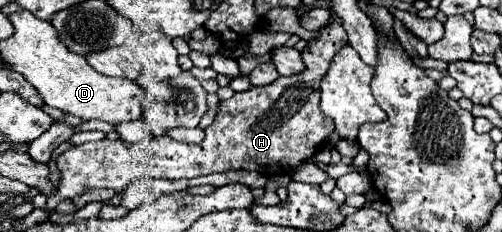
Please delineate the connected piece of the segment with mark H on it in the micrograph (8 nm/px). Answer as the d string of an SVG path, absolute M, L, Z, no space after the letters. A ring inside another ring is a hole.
M333 16L333 22L331 22L327 28L323 28L323 30L321 30L321 38L319 38L319 40L313 40L313 42L307 42L307 48L305 48L305 52L303 52L305 70L303 70L301 74L291 76L291 78L279 76L279 78L277 78L273 84L269 84L269 86L263 86L263 88L255 88L255 86L253 86L253 88L249 88L249 90L245 90L245 92L237 92L237 94L233 94L229 100L221 102L221 104L219 104L219 114L217 114L215 122L213 122L211 126L207 126L207 128L205 128L205 138L203 138L203 142L199 142L199 144L195 144L195 146L193 146L193 144L185 144L185 142L177 142L177 140L173 140L173 138L169 138L169 136L151 136L151 138L147 138L147 140L143 140L143 142L137 142L137 144L123 142L121 138L119 138L119 140L115 140L115 142L111 142L111 140L107 140L107 138L105 138L105 140L99 140L99 142L87 142L87 144L81 144L81 146L73 146L71 150L63 152L63 154L55 160L55 164L57 164L57 168L59 168L61 178L59 178L57 194L48 198L44 209L50 215L56 211L56 208L60 202L67 198L81 196L81 194L85 192L85 188L111 188L111 190L121 192L121 190L125 190L125 188L127 188L127 184L129 184L129 182L139 180L139 178L195 178L195 176L205 176L205 174L213 174L213 172L227 172L227 170L255 170L255 172L259 172L259 174L263 174L263 176L291 174L291 172L293 172L293 168L297 168L299 164L303 164L303 162L305 162L309 156L313 156L315 152L319 152L319 150L323 148L323 144L325 144L325 140L327 140L327 136L329 136L329 132L333 132L333 122L331 122L331 118L327 118L327 116L319 110L319 84L321 84L321 80L323 80L323 74L329 70L331 58L333 58L333 56L337 54L337 50L339 50L339 48L343 48L345 44L347 44L347 34L345 34L345 30L343 30L343 26L341 26L339 18L337 18L337 16Z

